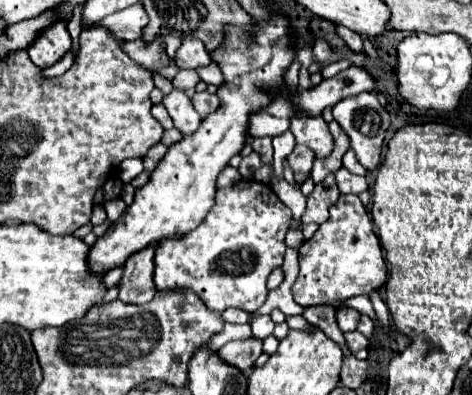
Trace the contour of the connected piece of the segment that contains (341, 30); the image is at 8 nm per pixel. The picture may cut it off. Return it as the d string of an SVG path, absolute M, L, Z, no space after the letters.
M338 27L338 35L344 39L344 43L356 51L356 53L364 53L364 47L362 47L362 37L356 35L354 31L348 31L346 27Z

